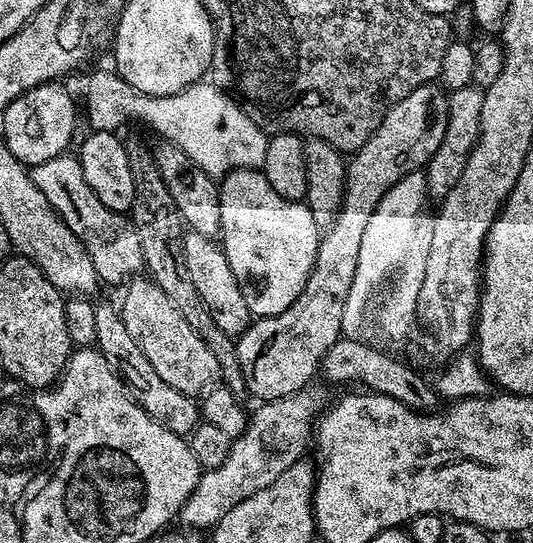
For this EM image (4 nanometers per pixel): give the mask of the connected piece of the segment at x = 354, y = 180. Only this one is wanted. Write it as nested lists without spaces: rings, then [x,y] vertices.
[[[439,82],[427,83],[414,89],[414,93],[406,93],[406,97],[402,97],[402,101],[398,101],[398,105],[394,105],[394,109],[386,113],[382,125],[378,125],[378,129],[366,141],[366,145],[355,148],[356,156],[347,160],[344,200],[334,222],[321,234],[318,257],[302,293],[298,293],[290,309],[277,315],[257,318],[249,323],[248,328],[236,339],[236,352],[244,374],[244,385],[247,394],[252,394],[256,401],[269,403],[275,399],[296,395],[311,384],[308,382],[312,378],[317,378],[322,361],[326,357],[326,349],[330,349],[334,341],[342,338],[343,331],[340,330],[343,329],[344,322],[346,323],[346,297],[350,297],[350,285],[354,285],[354,269],[358,269],[358,249],[362,249],[362,233],[366,233],[366,225],[384,194],[394,185],[398,185],[402,177],[427,168],[430,157],[438,153],[442,137],[446,137],[448,96],[449,92]]]

